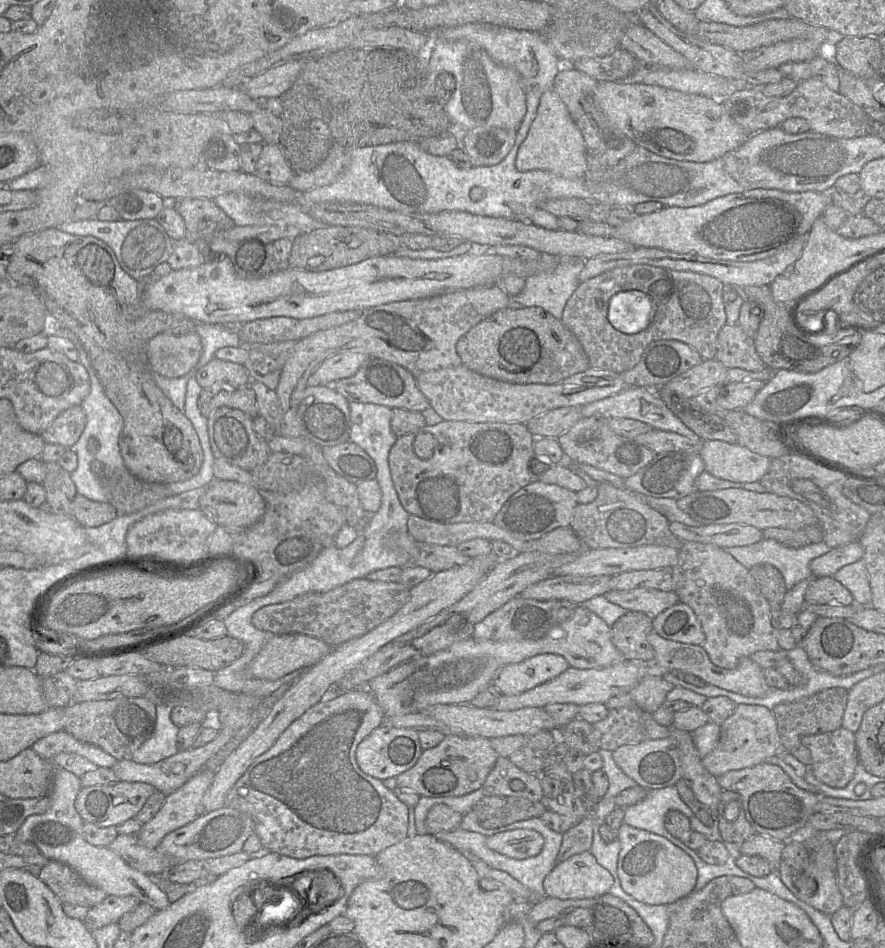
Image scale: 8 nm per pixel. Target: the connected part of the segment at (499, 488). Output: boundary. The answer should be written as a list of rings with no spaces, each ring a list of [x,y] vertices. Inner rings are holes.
[[[447,421],[435,425],[425,425],[424,427],[397,437],[394,445],[390,449],[388,462],[391,471],[392,481],[398,498],[403,508],[411,515],[416,515],[423,519],[439,524],[455,524],[461,522],[488,522],[492,521],[508,499],[521,488],[528,485],[534,478],[528,470],[529,461],[535,456],[533,450],[535,437],[530,433],[526,424],[523,423],[498,423],[485,422],[474,423],[468,421]]]

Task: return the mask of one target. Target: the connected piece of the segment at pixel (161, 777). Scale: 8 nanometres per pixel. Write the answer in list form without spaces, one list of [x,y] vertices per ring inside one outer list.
[[[222,728],[212,741],[199,748],[190,748],[180,750],[173,756],[165,758],[154,764],[141,764],[131,760],[118,760],[112,767],[116,777],[120,781],[127,782],[144,782],[154,786],[157,790],[169,794],[188,782],[195,774],[197,774],[207,761],[213,757],[223,746],[225,746],[232,738],[232,730]]]

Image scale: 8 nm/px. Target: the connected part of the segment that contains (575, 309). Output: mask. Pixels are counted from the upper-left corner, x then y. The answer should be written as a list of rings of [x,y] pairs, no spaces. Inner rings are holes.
[[[643,264],[618,267],[581,282],[567,301],[561,321],[581,343],[592,368],[611,370],[616,373],[630,370],[638,364],[647,346],[657,340],[678,340],[695,348],[703,360],[715,359],[718,335],[727,323],[725,304],[723,302],[724,287],[723,282],[712,276],[691,271],[677,271]]]

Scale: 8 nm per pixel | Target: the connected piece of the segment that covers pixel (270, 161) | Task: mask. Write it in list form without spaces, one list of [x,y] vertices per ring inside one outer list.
[[[263,143],[255,174],[274,185],[288,185],[294,176],[278,144]]]

